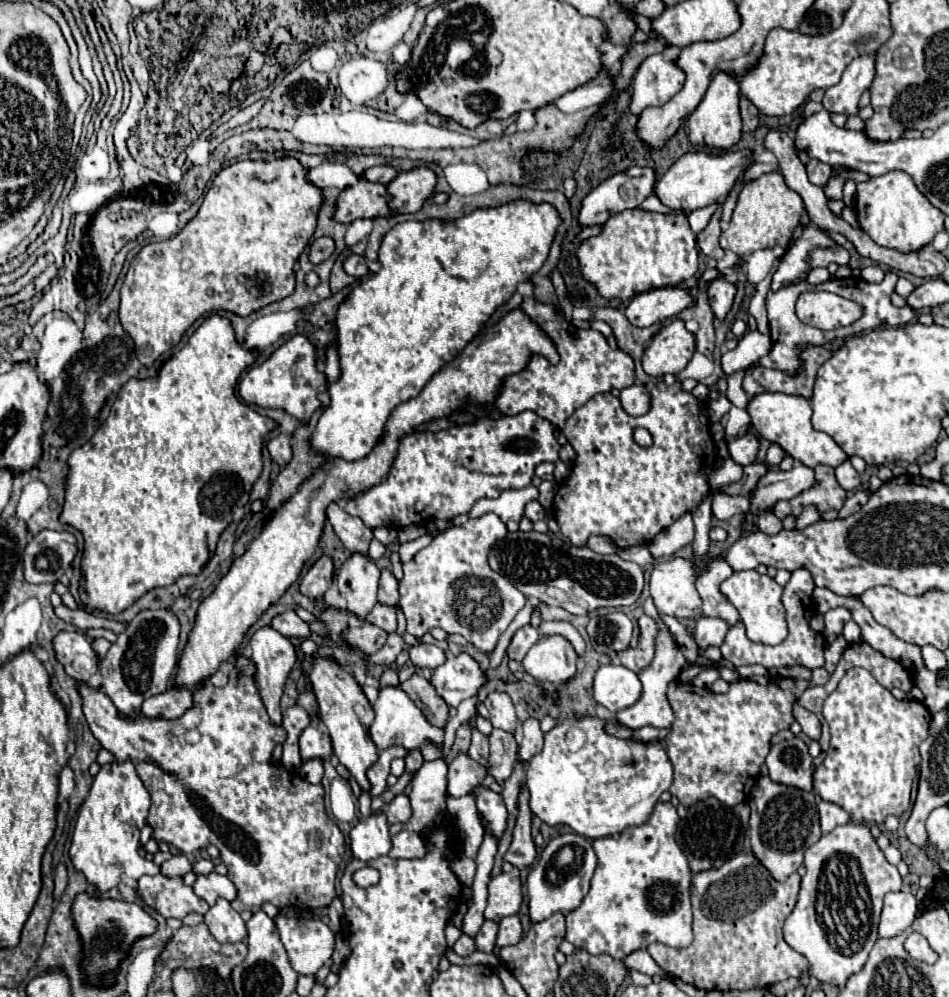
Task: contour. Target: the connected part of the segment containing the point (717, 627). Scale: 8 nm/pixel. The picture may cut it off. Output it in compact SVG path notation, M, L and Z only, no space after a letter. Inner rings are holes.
M700 616L696 622L696 644L700 648L706 646L720 646L724 642L724 636L728 632L728 624L722 618L708 618L708 616Z

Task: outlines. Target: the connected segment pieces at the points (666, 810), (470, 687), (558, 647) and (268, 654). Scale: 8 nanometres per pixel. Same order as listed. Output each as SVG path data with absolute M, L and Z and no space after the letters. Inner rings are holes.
M658 802L650 820L644 826L628 828L618 836L594 840L598 866L592 876L590 892L582 904L566 914L566 940L588 954L608 954L624 960L634 950L644 950L652 942L662 942L672 948L684 948L692 942L692 904L690 904L690 868L682 850L676 846L674 834L678 814L672 802Z
M462 652L438 666L430 682L436 694L440 694L448 706L456 708L462 700L476 696L478 688L486 682L486 676L478 668L478 662Z
M546 636L530 648L522 666L538 682L562 684L574 678L576 658L578 656L566 638Z
M264 626L260 630L256 630L256 634L250 638L248 642L250 646L250 658L256 664L256 682L260 686L260 694L264 700L264 706L268 710L268 716L272 720L272 724L280 726L282 724L282 708L280 708L280 696L282 696L282 688L284 682L288 678L288 672L292 670L294 662L296 662L296 648L294 644L284 638L282 634L278 634L274 628Z

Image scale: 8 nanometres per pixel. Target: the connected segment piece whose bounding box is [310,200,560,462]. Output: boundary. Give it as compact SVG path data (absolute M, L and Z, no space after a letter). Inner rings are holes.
M512 202L512 204L504 204L498 208L488 208L488 210L474 210L472 214L456 220L456 222L448 222L442 224L440 220L426 220L426 222L402 222L396 224L382 242L380 254L378 254L378 262L382 264L382 268L372 274L366 282L360 282L348 296L346 300L340 304L338 314L336 314L336 328L338 328L338 358L340 358L340 378L336 382L330 384L328 394L330 394L330 404L324 406L318 424L310 436L310 448L314 454L320 454L324 458L344 458L346 462L354 462L360 458L366 458L372 448L376 446L376 442L382 438L384 426L392 414L392 410L402 404L408 402L412 398L416 398L416 394L420 394L420 390L426 386L426 382L432 378L432 374L436 374L436 370L440 370L444 364L452 362L452 358L456 358L456 354L460 354L460 350L464 350L464 346L468 346L468 342L480 332L480 328L484 326L484 322L494 314L494 310L502 304L506 304L510 300L510 296L516 292L516 286L524 280L530 280L530 276L534 276L544 260L548 258L548 250L550 244L554 240L554 232L560 224L558 212L554 210L554 206L550 204L530 204L530 202Z

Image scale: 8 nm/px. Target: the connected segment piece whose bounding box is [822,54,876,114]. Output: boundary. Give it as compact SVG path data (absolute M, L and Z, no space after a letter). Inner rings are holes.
M862 54L854 58L842 74L838 86L826 90L822 100L828 112L842 112L842 114L856 114L858 100L862 92L872 84L876 76L876 54Z

